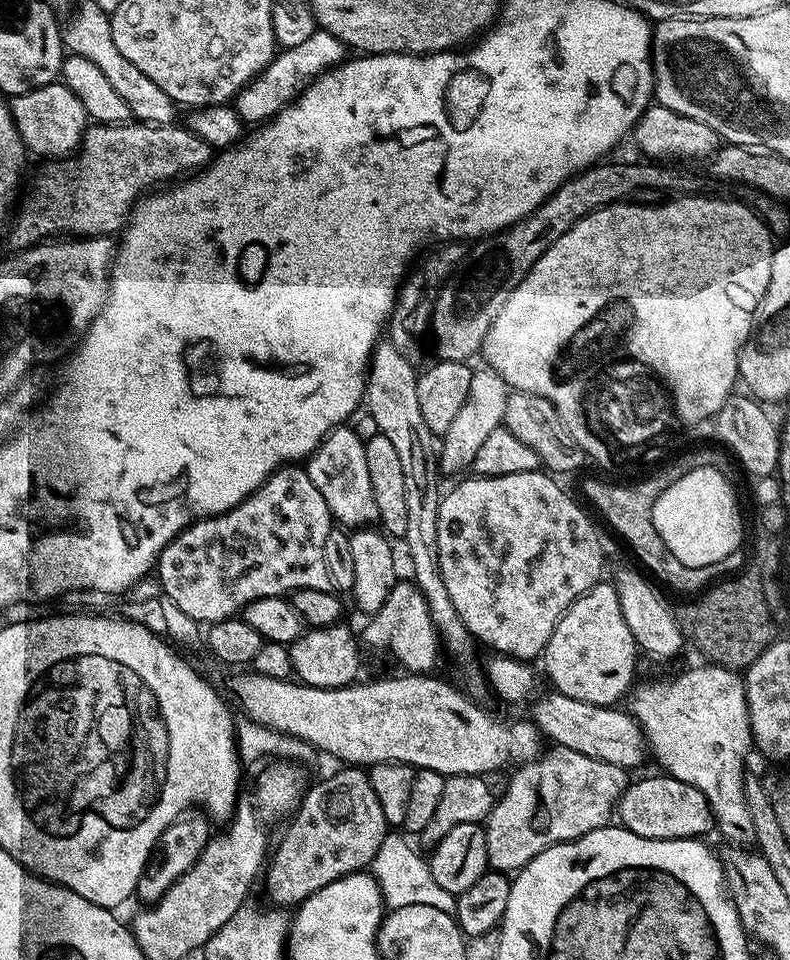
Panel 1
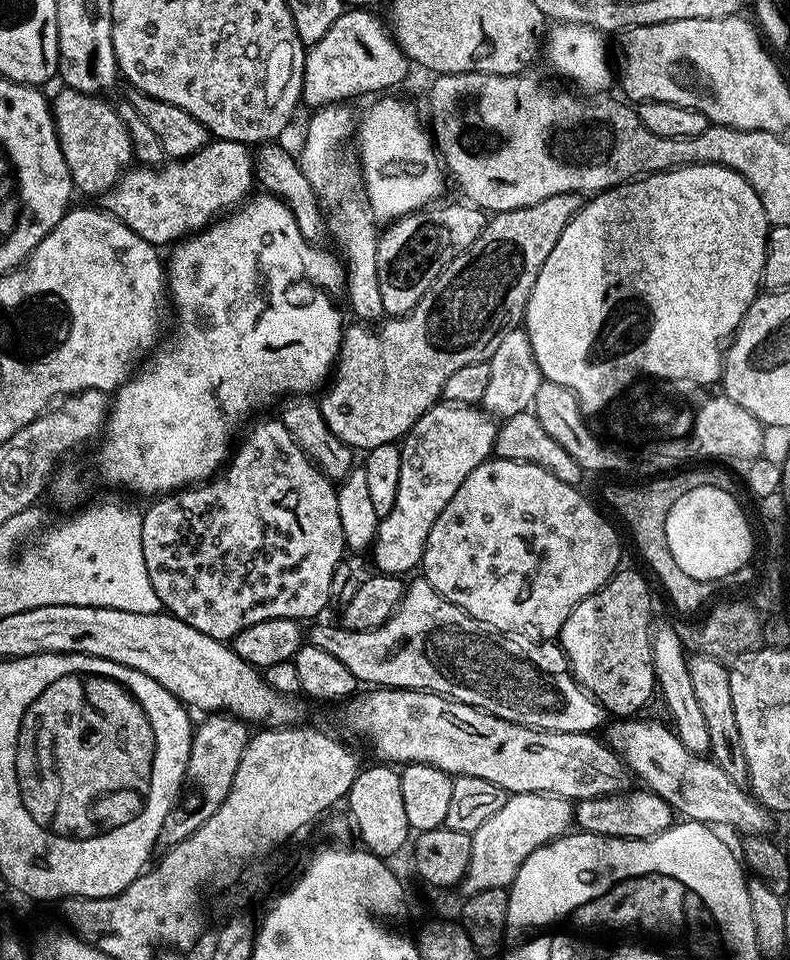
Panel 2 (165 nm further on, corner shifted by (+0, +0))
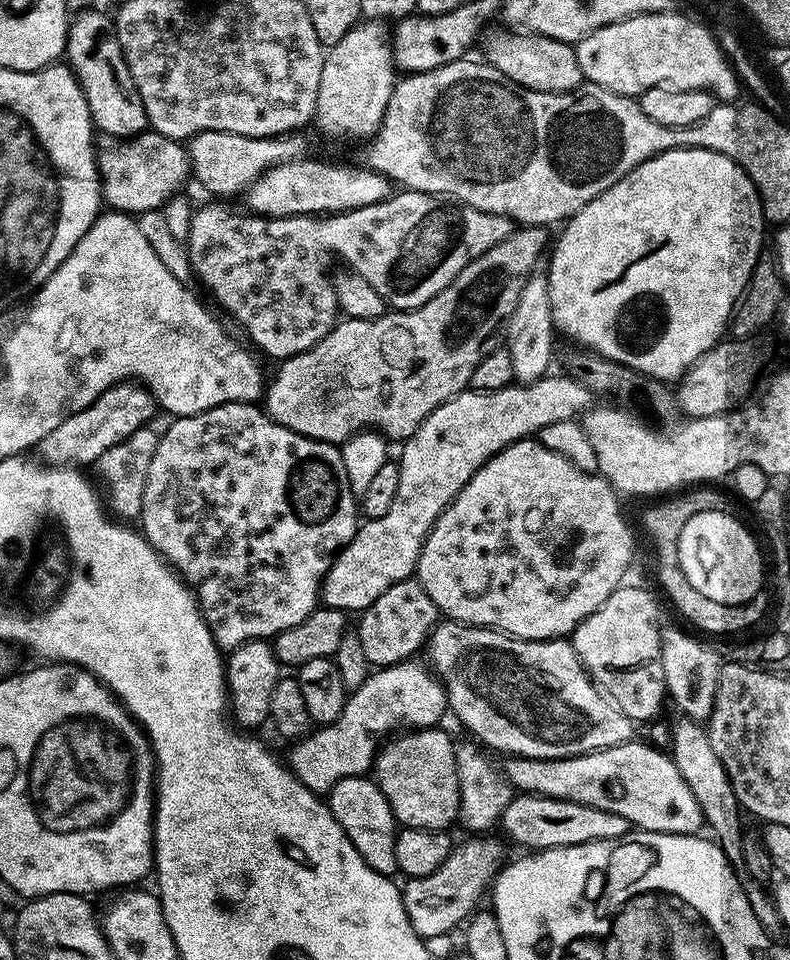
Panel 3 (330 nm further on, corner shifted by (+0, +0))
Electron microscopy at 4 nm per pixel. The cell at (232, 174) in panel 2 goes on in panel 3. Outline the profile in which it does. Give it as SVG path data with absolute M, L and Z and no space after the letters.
M308 159L267 168L243 193L242 199L248 203L247 211L258 216L319 216L374 206L393 195L394 188L388 177L367 166L350 168L346 164Z

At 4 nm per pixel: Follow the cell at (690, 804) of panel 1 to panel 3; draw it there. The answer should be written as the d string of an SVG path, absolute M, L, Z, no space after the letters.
M531 794L513 795L510 806L506 806L504 815L500 818L499 827L504 828L503 835L509 841L512 839L514 843L521 844L524 850L561 848L599 840L616 840L630 831L630 825L626 818L622 818L622 814L610 814L594 806L582 806L578 802Z

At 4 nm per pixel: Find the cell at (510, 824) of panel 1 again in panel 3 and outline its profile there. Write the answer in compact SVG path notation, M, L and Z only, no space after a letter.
M476 834L465 844L457 843L452 852L434 870L434 874L426 874L422 878L411 878L403 885L404 909L406 918L410 918L410 926L422 938L428 936L444 936L451 928L459 929L473 912L477 911L480 899L485 899L501 868L506 863L503 839L495 840L492 834Z

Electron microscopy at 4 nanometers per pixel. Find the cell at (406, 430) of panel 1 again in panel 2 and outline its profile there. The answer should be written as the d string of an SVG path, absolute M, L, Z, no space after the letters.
M347 103L327 104L325 108L317 108L311 113L308 120L308 129L304 132L304 145L298 151L300 169L306 174L306 182L314 186L314 194L322 201L327 215L330 217L330 228L336 231L336 240L344 247L343 261L346 263L346 296L348 304L356 315L357 321L372 326L385 319L386 313L382 302L382 286L378 286L378 242L380 232L378 221L372 213L368 195L364 193L364 181L358 167L357 157L350 145L354 140L354 133L358 123L357 117L352 117L352 112Z

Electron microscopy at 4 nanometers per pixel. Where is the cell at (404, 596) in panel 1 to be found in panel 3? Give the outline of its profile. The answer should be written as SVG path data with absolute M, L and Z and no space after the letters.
M455 622L445 625L444 632L443 627L437 626L428 637L427 663L448 691L451 715L456 715L481 740L479 743L485 749L493 748L488 749L493 753L508 752L504 754L525 760L557 760L618 746L633 739L634 721L622 714L622 710L593 684L567 639L517 640L495 628L475 628L472 624Z

